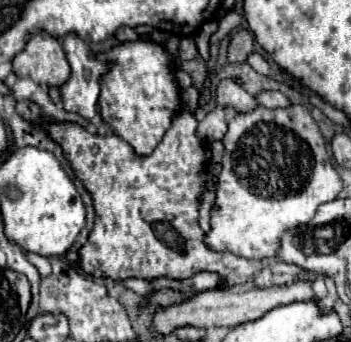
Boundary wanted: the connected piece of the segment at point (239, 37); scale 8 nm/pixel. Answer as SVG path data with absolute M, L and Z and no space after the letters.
M238 29L228 45L228 61L244 63L250 53L252 53L252 35L248 33L248 29Z

